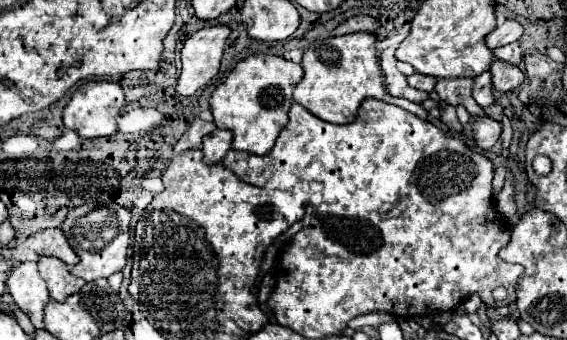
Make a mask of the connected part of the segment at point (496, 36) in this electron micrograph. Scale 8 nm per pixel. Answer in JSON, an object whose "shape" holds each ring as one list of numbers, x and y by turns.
{"shape":[[504,21,502,25,498,25,488,37,486,37,486,45,490,49,496,49,496,47,504,47,508,43,514,43,522,37,524,29,518,21]]}

